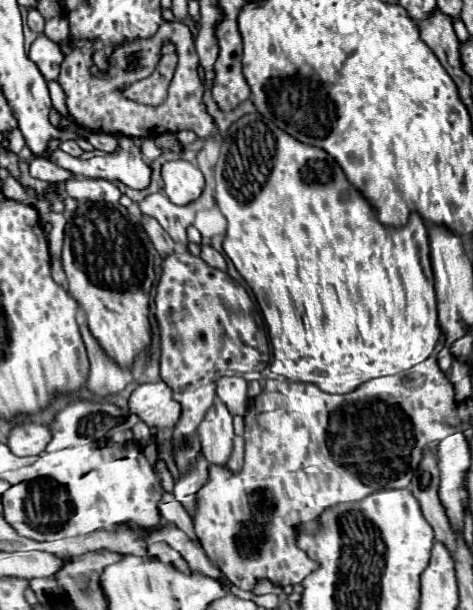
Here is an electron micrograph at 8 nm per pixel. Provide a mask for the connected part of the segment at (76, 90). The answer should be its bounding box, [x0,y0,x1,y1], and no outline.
[58,22,216,138]

